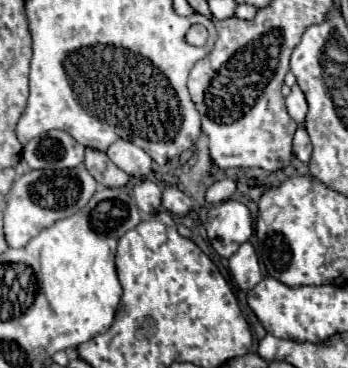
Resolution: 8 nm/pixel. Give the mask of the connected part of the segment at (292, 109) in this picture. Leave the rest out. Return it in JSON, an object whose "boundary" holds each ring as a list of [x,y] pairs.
{"boundary":[[[295,85],[291,95],[287,97],[287,111],[289,115],[295,119],[295,123],[305,123],[305,115],[307,115],[307,101],[305,95],[301,93],[301,89]]]}

